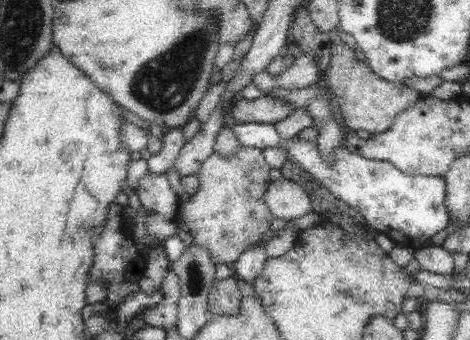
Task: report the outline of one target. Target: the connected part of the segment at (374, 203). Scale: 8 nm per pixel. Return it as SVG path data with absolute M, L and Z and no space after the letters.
M245 123L229 129L235 133L243 147L262 149L281 146L288 156L300 164L303 171L317 179L345 205L358 211L371 228L389 237L396 246L423 249L435 234L450 224L448 208L444 202L444 178L412 178L396 170L389 162L370 161L349 152L345 147L334 152L336 161L332 167L327 167L327 163L323 163L319 157L315 141L303 141L299 137L279 138L272 124Z

